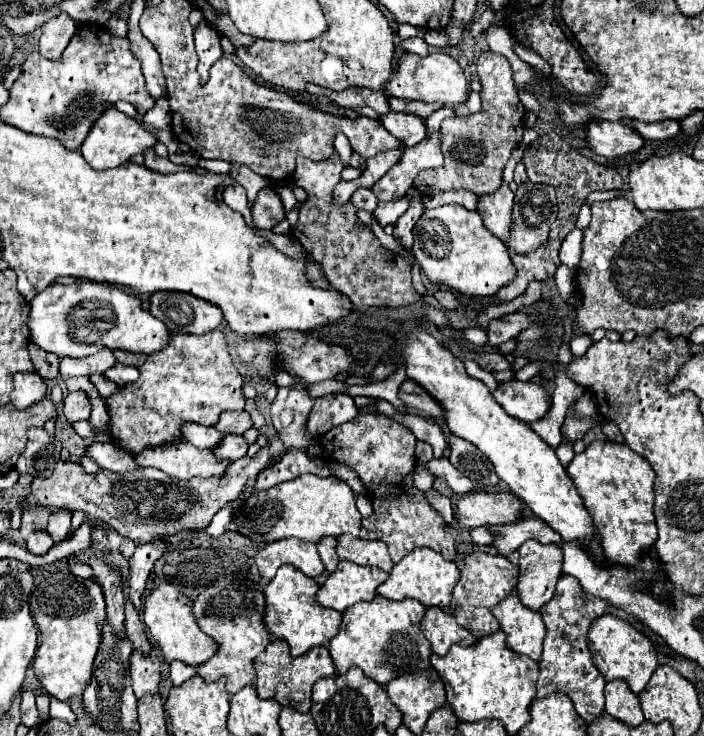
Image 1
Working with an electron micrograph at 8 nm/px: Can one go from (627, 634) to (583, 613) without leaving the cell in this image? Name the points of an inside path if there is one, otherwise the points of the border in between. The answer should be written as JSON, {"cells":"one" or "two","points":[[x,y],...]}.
{"cells":"two","points":[[606,614],[592,622],[588,632],[588,648],[592,652],[596,668],[604,676],[605,681],[607,681]]}

